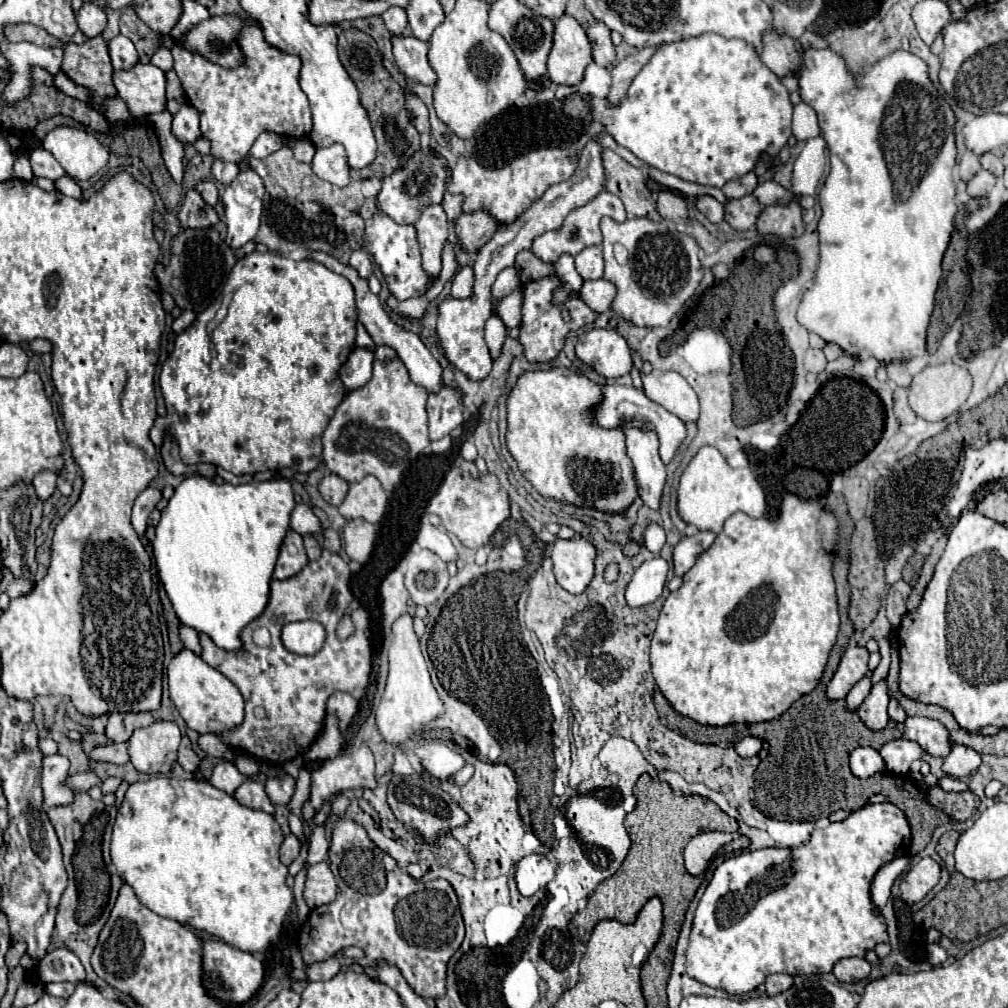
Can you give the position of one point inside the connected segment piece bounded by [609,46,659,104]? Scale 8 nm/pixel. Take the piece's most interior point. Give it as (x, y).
(623, 74)

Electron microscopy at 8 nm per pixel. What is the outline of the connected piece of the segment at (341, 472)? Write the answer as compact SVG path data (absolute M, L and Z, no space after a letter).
M395 356L389 362L375 360L373 364L373 378L359 390L349 392L345 400L337 406L333 418L329 420L325 432L323 432L323 460L331 472L337 476L345 478L347 482L359 482L367 474L373 474L379 478L383 488L391 492L403 472L409 468L411 460L415 460L419 454L429 448L429 436L427 436L427 412L425 412L425 400L427 400L427 390L419 388L409 376L405 364Z

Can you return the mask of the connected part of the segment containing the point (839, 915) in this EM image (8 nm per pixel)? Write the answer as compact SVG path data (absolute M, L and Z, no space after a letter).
M885 802L885 804L867 804L855 812L851 812L845 820L841 822L831 822L827 828L815 828L811 832L811 838L797 846L797 848L761 848L761 850L753 850L753 852L743 852L739 856L731 856L727 858L713 874L705 894L699 900L695 918L693 918L693 930L691 930L691 938L689 938L689 948L687 948L687 974L707 986L713 988L723 988L731 994L745 994L755 990L757 986L763 984L765 976L771 972L785 972L791 976L807 976L807 974L825 974L831 972L835 962L847 956L865 956L867 950L873 950L877 942L887 942L887 930L885 930L885 920L883 916L877 912L875 904L871 902L871 882L875 872L899 858L899 856L909 856L909 842L911 842L911 834L909 834L909 824L907 818L903 816L903 812Z

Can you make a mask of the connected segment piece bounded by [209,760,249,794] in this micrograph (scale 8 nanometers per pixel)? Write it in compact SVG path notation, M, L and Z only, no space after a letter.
M223 760L223 762L215 764L213 776L209 778L209 782L211 782L215 788L219 788L219 790L223 790L223 792L227 792L227 794L233 794L235 788L237 788L243 780L249 780L249 778L243 776L243 774L239 774L239 770L235 768L235 764L229 762L229 760Z

